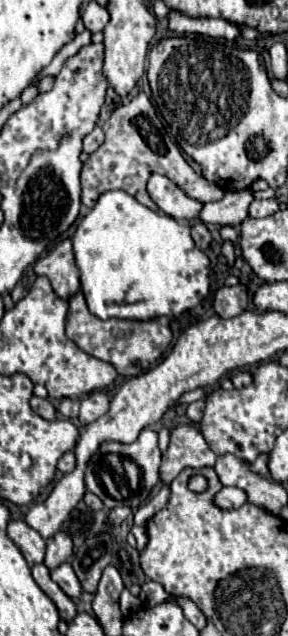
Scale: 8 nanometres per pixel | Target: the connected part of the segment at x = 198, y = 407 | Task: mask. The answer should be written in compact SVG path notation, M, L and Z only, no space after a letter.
M203 400L191 402L191 404L187 406L187 418L189 418L193 424L197 424L197 422L201 420L201 416L203 416L203 408L205 408L205 402L203 402Z

